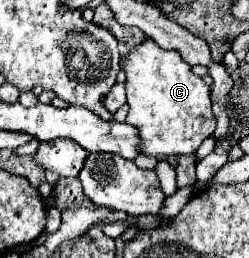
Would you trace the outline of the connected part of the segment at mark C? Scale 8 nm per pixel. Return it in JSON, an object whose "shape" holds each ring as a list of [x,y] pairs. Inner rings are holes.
{"shape":[[[152,38],[136,44],[124,58],[122,70],[126,72],[126,96],[128,96],[128,118],[126,122],[140,130],[140,152],[148,156],[170,156],[170,154],[192,154],[198,146],[214,132],[216,120],[212,116],[210,86],[192,72],[192,66],[186,64],[176,50],[160,48]]]}

